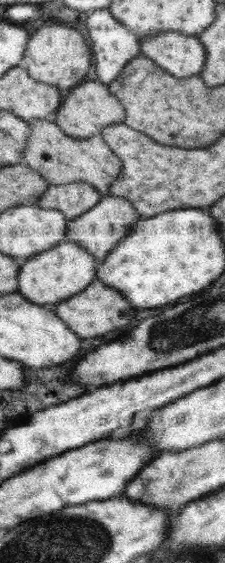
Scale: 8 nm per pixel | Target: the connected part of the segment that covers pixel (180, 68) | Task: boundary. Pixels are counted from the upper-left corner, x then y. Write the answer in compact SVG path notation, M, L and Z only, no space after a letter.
M163 31L140 39L142 55L154 60L174 77L190 77L204 67L204 47L197 36L188 36L176 31Z

